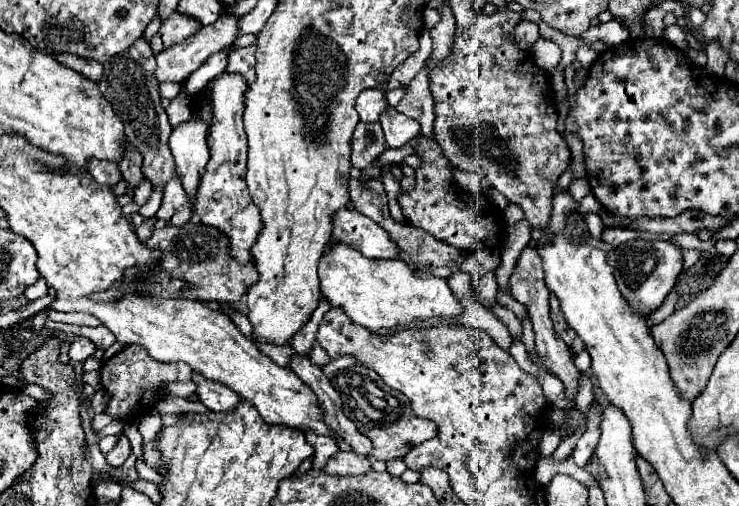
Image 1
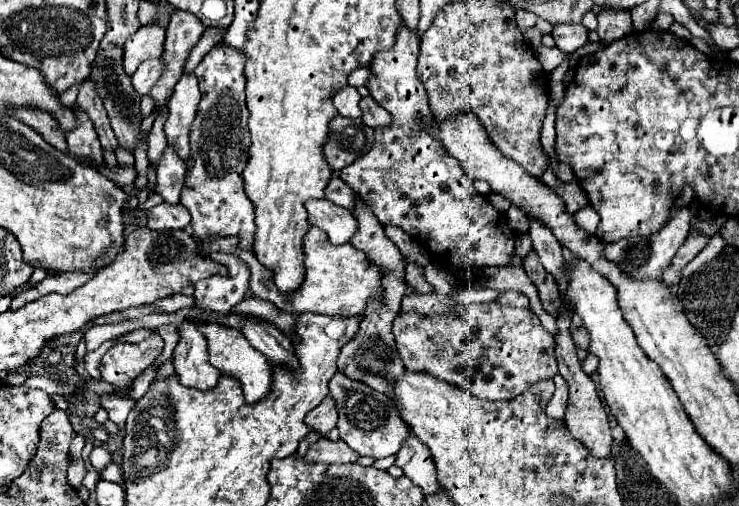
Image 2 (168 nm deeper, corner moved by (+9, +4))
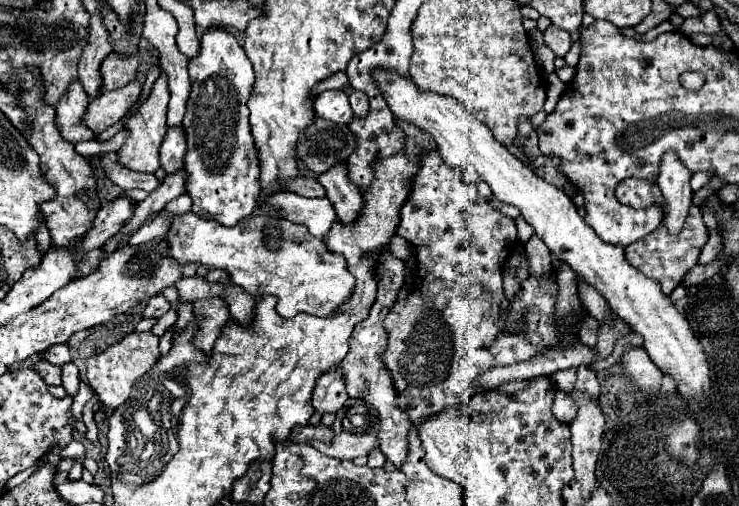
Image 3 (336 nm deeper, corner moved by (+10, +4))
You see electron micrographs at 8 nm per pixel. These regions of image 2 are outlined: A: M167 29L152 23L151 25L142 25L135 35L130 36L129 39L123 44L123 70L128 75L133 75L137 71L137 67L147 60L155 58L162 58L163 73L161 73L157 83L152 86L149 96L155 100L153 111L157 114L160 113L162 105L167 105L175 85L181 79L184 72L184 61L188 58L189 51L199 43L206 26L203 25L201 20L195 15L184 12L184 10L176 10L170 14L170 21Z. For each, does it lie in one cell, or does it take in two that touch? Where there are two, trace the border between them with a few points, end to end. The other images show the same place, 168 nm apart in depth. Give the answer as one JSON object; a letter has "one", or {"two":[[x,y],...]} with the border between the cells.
{"A":{"two":[[166,29],[162,43],[160,56]]}}

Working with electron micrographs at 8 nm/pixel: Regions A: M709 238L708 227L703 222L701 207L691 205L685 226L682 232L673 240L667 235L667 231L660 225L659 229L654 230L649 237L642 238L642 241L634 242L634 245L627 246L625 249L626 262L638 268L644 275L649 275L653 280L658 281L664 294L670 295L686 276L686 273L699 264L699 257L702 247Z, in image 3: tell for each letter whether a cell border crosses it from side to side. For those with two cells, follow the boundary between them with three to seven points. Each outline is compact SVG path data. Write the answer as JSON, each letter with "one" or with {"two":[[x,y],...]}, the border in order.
{"A":"one"}

